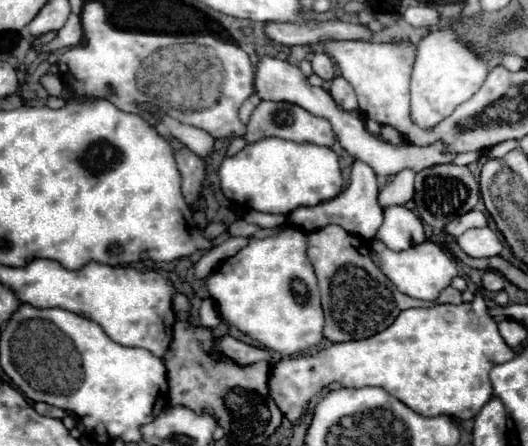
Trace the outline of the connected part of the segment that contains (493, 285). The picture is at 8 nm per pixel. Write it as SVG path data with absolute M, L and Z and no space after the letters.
M486 270L482 276L482 288L488 292L498 292L504 288L504 276L498 274L496 270Z

